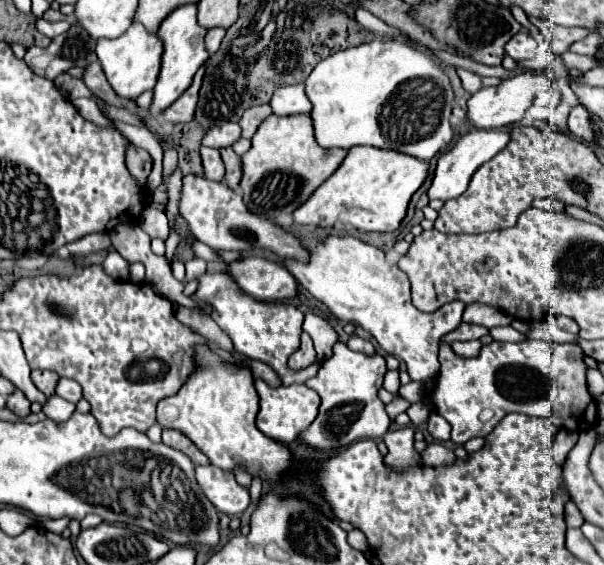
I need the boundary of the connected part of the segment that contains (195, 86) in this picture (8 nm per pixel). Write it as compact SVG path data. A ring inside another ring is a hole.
M201 67L191 83L191 87L169 107L165 109L165 113L161 115L161 119L165 123L187 123L192 121L195 115L195 109L199 97L199 89L201 89L201 81L203 81L203 75L205 75L205 67Z

